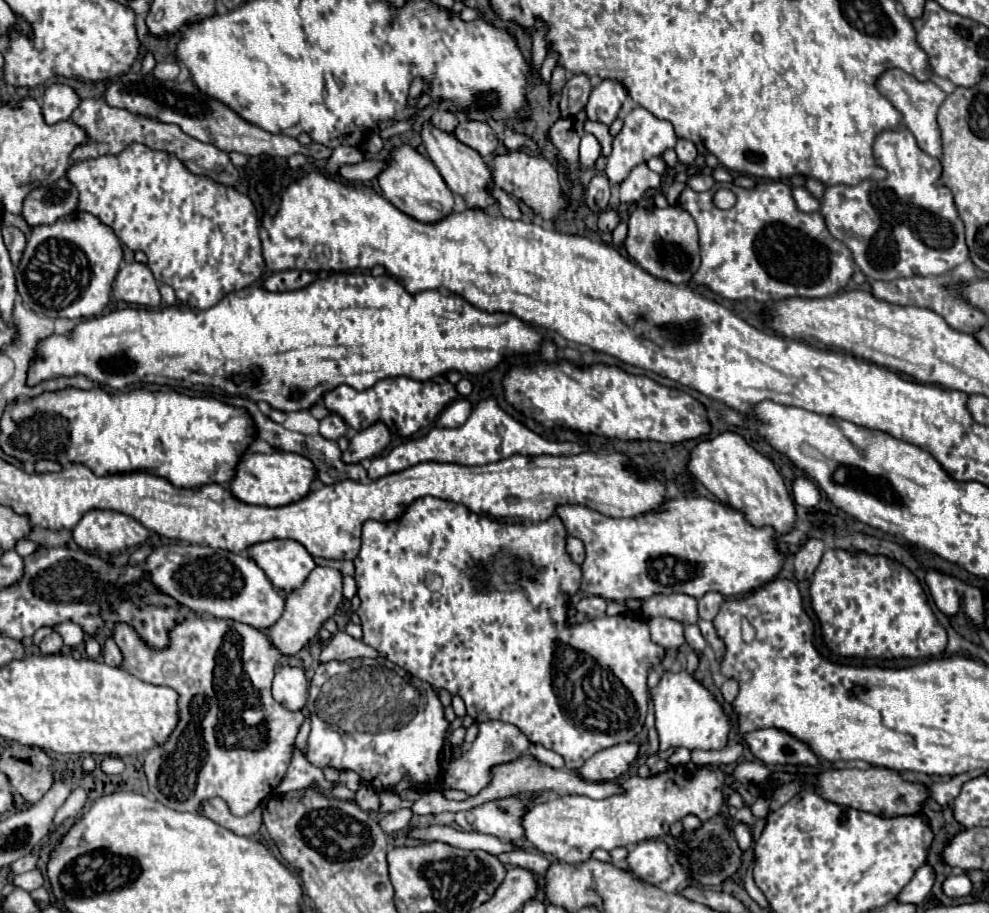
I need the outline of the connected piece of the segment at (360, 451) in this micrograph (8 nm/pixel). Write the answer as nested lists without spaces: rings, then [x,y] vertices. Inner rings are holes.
[[[373,423],[371,427],[359,431],[351,443],[349,449],[343,451],[343,461],[345,463],[359,463],[363,459],[379,455],[387,443],[391,441],[391,431],[387,429],[385,423]]]

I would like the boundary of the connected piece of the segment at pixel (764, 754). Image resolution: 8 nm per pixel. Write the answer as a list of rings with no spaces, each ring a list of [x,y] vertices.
[[[759,729],[743,735],[743,743],[751,753],[765,765],[787,765],[787,763],[817,763],[815,753],[809,745],[791,737],[779,729]]]

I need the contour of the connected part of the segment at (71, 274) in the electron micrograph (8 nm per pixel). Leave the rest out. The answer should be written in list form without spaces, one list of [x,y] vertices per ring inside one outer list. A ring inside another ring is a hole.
[[[75,211],[53,225],[33,229],[23,259],[15,269],[17,291],[23,303],[43,317],[89,319],[101,315],[109,303],[111,287],[123,259],[117,235],[91,213]]]

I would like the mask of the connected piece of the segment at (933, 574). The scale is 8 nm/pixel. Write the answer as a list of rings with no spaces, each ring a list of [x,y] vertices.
[[[929,569],[925,575],[925,583],[931,591],[931,597],[935,601],[935,605],[945,613],[945,615],[955,615],[961,607],[961,597],[957,593],[957,589],[963,589],[965,585],[945,573],[939,573],[935,569]]]

